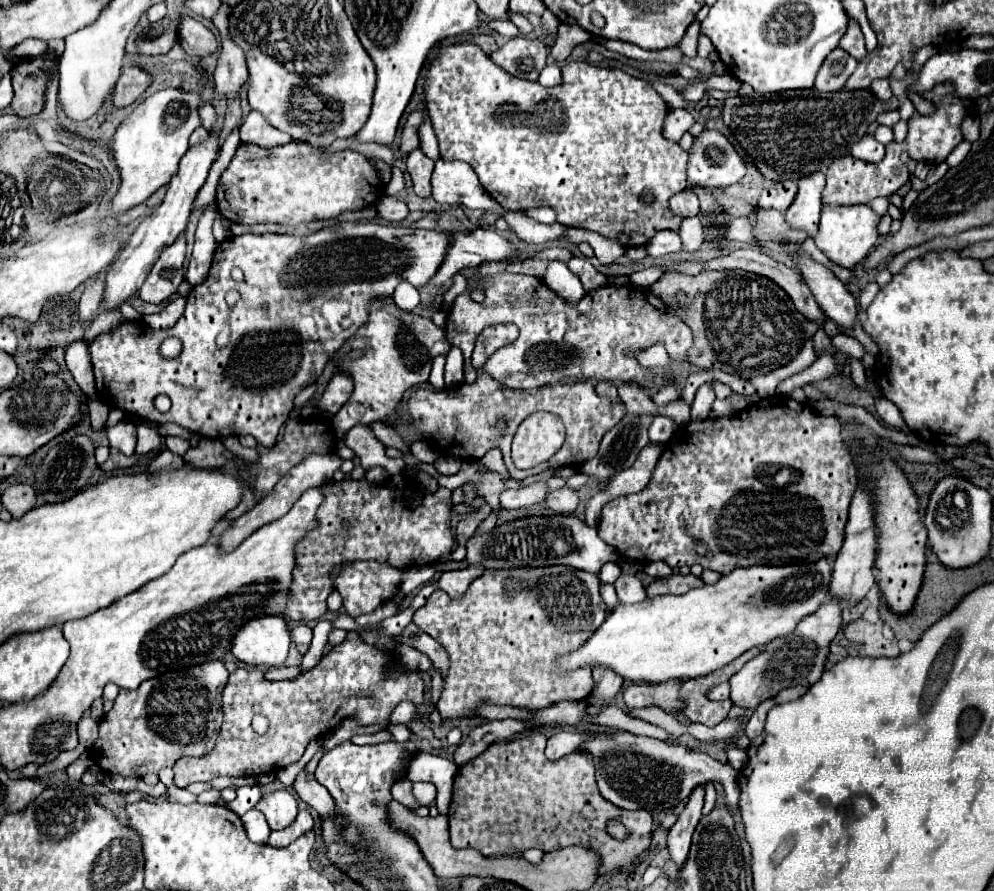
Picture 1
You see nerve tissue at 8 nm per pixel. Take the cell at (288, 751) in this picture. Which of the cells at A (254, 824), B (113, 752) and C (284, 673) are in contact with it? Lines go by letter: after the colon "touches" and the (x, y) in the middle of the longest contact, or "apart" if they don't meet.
A: apart
B: touches (219, 730)
C: touches (282, 679)

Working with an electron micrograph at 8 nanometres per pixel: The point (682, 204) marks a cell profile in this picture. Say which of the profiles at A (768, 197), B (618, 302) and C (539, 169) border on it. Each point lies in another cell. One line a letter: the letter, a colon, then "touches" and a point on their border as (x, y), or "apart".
A: apart
B: apart
C: touches (669, 200)

